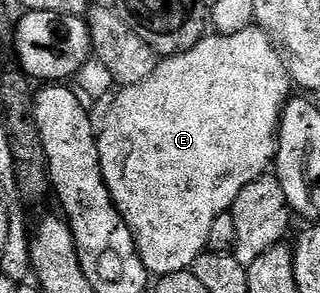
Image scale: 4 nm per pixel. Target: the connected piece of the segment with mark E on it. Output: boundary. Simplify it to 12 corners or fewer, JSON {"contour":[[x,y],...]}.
{"contour":[[262,27],[114,96],[101,173],[152,276],[272,166],[293,84]]}

